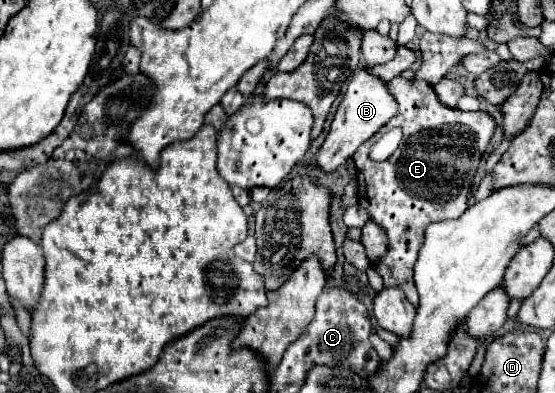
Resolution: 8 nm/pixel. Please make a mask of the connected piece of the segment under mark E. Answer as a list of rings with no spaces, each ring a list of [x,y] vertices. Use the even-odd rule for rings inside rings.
[[[396,76],[390,84],[392,94],[398,100],[398,116],[394,120],[390,120],[378,134],[374,134],[370,140],[366,140],[366,144],[362,144],[362,148],[358,148],[358,152],[352,156],[356,170],[358,170],[358,188],[360,188],[360,206],[368,210],[370,220],[376,222],[380,228],[386,230],[388,236],[388,248],[384,252],[384,256],[380,260],[374,262],[374,270],[384,278],[384,286],[394,286],[400,288],[406,298],[410,300],[410,304],[414,308],[418,308],[418,292],[414,288],[414,264],[416,264],[416,256],[418,250],[422,248],[422,240],[424,240],[424,230],[426,224],[438,222],[438,220],[448,220],[448,218],[458,218],[464,214],[464,210],[468,208],[468,196],[472,194],[472,184],[468,182],[472,178],[472,168],[466,168],[466,172],[454,168],[454,164],[458,166],[458,158],[456,156],[464,156],[464,154],[478,154],[482,158],[490,138],[494,136],[496,130],[496,120],[492,114],[488,112],[462,112],[462,110],[452,110],[446,108],[438,98],[434,88],[426,82],[426,80],[408,80],[402,76]],[[392,128],[402,128],[404,138],[398,146],[398,150],[384,162],[374,162],[368,152],[372,148],[372,144],[376,144],[380,140],[380,136]]]

